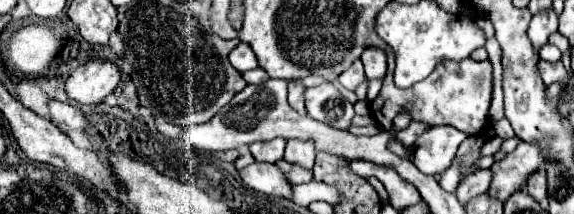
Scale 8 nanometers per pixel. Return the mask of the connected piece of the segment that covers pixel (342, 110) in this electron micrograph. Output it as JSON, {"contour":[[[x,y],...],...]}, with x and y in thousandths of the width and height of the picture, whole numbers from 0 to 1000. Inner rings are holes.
{"contour":[[[557,393],[551,411],[537,411],[533,449],[533,514],[537,533],[564,579],[575,579],[589,607],[606,607],[610,561],[617,551],[617,505],[606,467],[578,393]]]}

